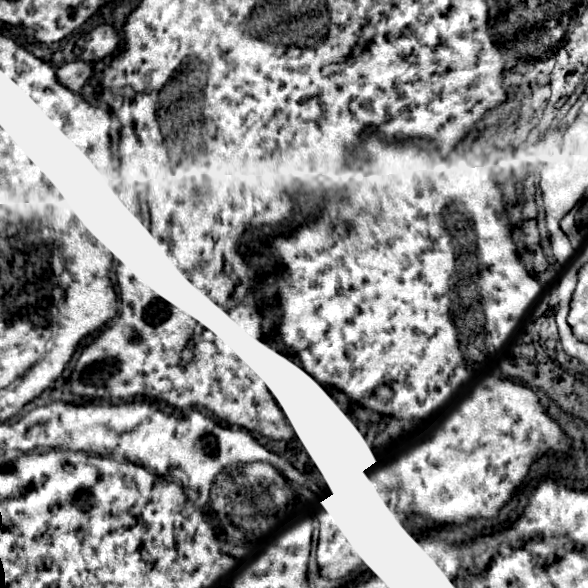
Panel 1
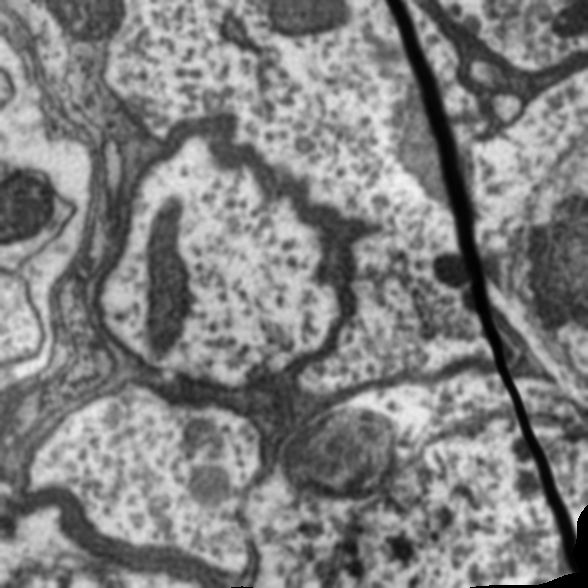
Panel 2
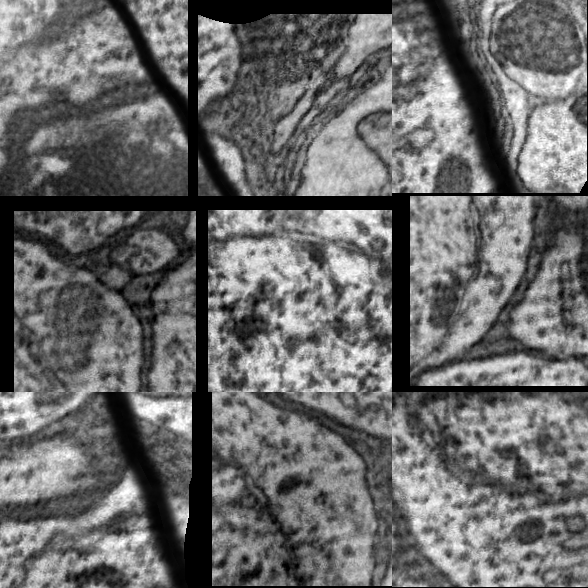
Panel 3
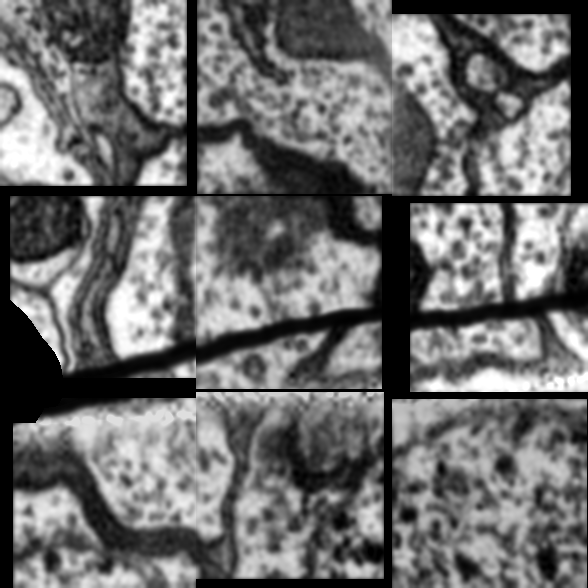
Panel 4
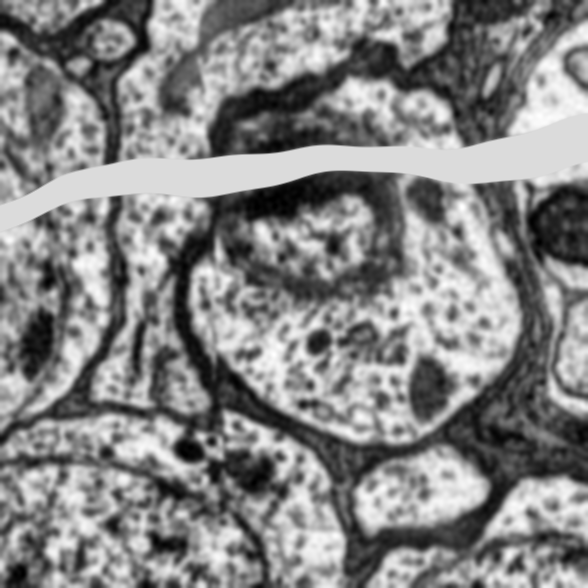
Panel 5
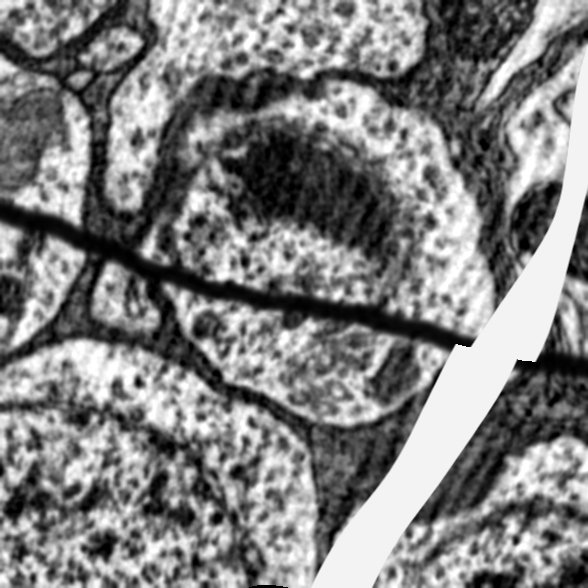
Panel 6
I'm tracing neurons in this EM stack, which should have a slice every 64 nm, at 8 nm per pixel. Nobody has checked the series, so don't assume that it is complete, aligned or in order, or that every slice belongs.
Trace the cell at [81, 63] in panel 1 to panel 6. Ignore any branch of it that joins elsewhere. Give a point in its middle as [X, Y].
[80, 79]

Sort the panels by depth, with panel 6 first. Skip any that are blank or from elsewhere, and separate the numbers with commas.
6, 3, 5, 4, 1, 2

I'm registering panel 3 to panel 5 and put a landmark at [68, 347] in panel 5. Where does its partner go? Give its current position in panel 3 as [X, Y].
[481, 289]

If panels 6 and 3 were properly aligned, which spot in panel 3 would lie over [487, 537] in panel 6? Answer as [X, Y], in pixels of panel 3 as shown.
[103, 531]

